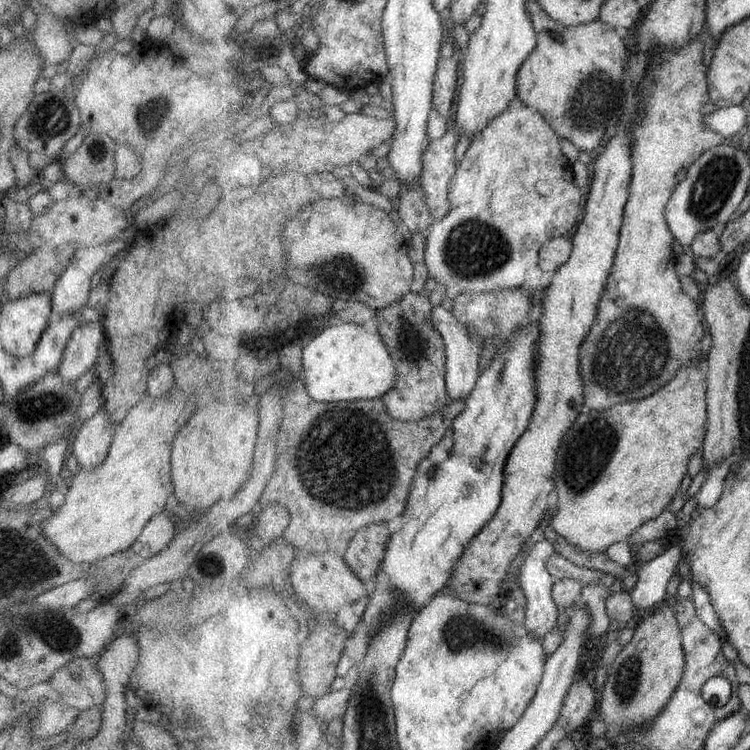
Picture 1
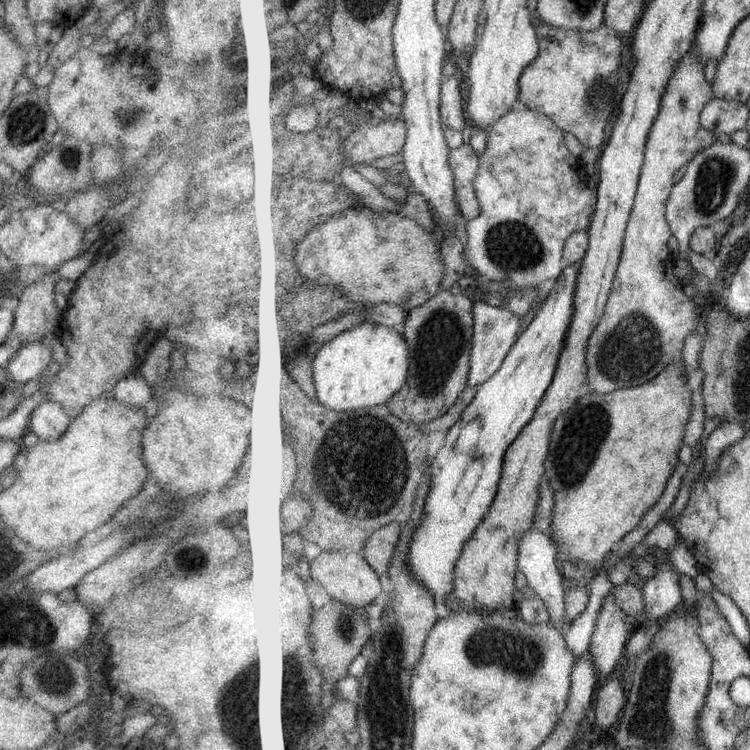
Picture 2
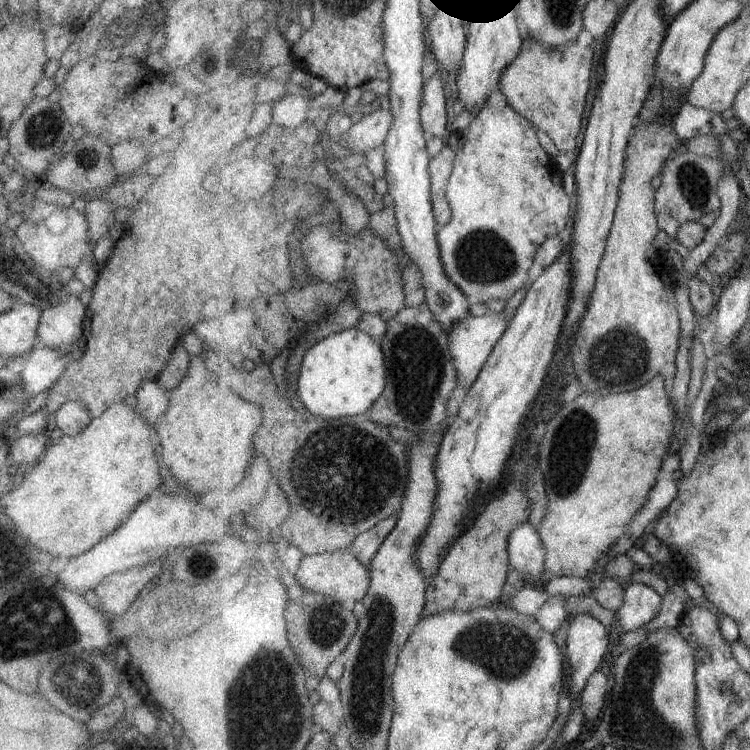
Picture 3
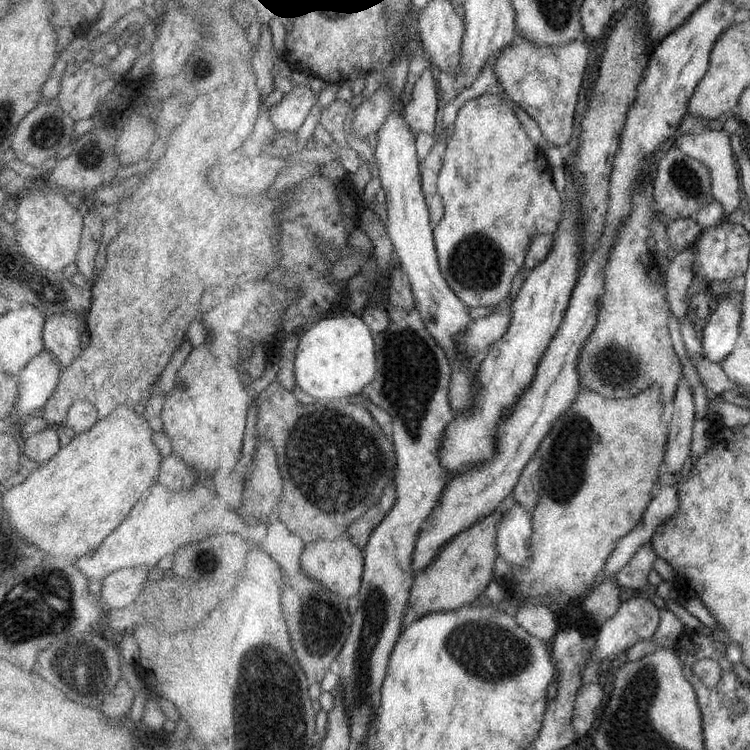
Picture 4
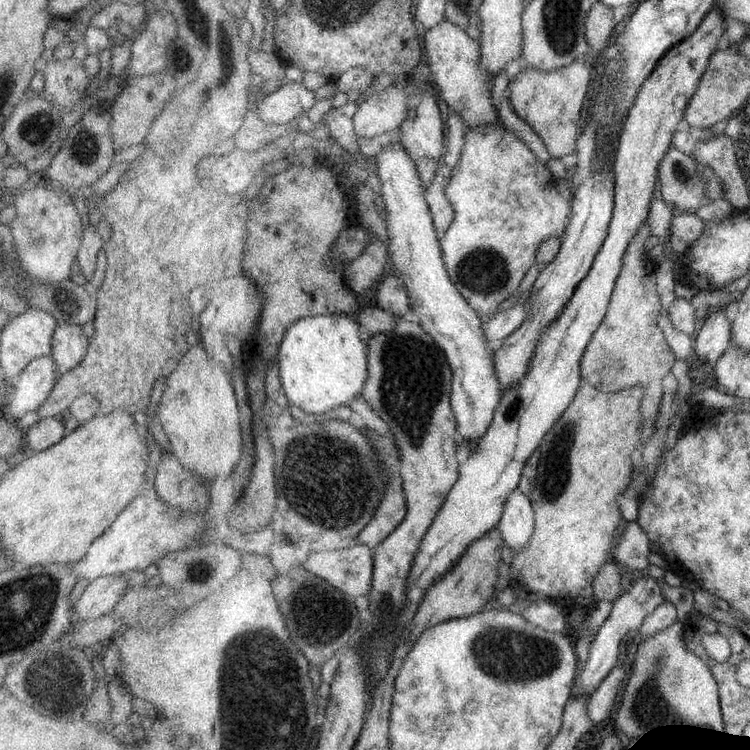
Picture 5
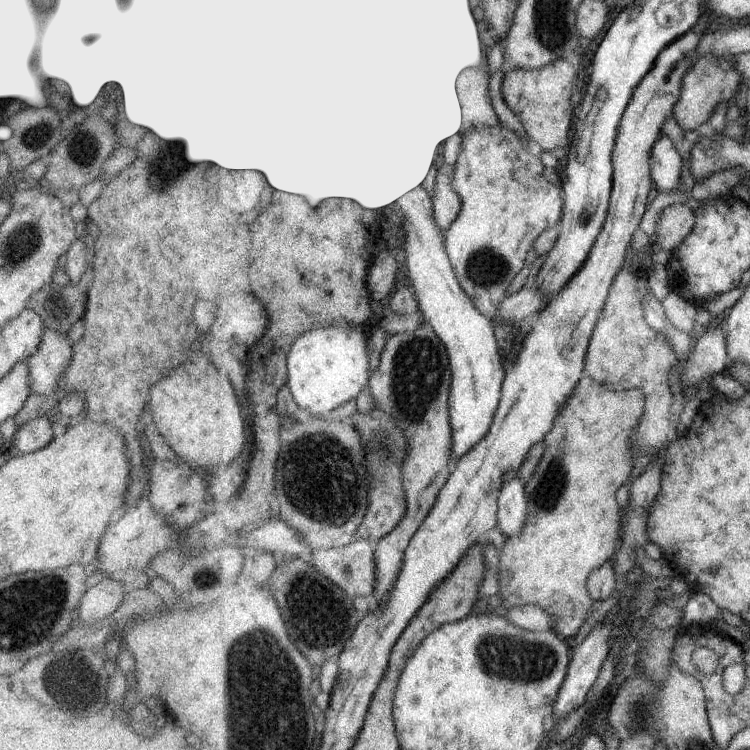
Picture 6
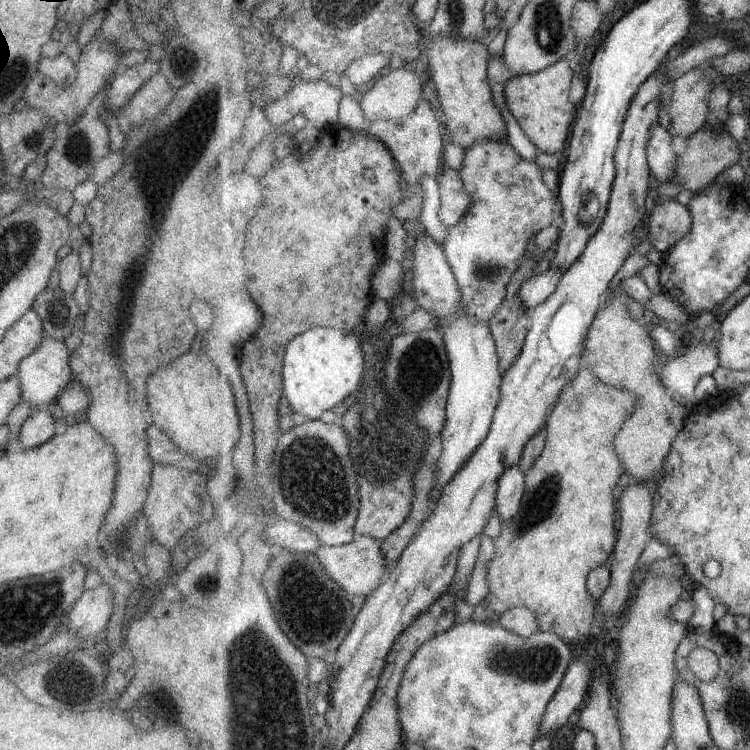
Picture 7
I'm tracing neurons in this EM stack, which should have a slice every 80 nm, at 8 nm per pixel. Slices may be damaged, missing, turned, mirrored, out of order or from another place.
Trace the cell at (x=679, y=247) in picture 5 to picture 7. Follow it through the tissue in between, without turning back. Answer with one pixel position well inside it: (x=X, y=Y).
(x=670, y=223)

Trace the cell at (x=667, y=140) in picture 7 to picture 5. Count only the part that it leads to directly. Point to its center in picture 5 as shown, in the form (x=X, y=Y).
(x=682, y=184)

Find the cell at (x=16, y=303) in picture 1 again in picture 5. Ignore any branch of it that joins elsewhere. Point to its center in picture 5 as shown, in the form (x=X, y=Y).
(x=26, y=337)

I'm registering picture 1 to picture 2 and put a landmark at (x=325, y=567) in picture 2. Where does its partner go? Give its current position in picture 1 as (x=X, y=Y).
(x=306, y=568)

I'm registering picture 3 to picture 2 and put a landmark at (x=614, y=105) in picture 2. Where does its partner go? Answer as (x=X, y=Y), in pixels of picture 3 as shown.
(x=595, y=111)

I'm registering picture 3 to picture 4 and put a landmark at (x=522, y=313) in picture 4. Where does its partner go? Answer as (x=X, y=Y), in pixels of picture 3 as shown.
(x=530, y=306)

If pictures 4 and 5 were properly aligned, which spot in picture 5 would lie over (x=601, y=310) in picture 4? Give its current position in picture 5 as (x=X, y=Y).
(x=606, y=307)

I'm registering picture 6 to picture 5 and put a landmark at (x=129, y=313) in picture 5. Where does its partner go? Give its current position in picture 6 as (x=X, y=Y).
(x=123, y=316)

